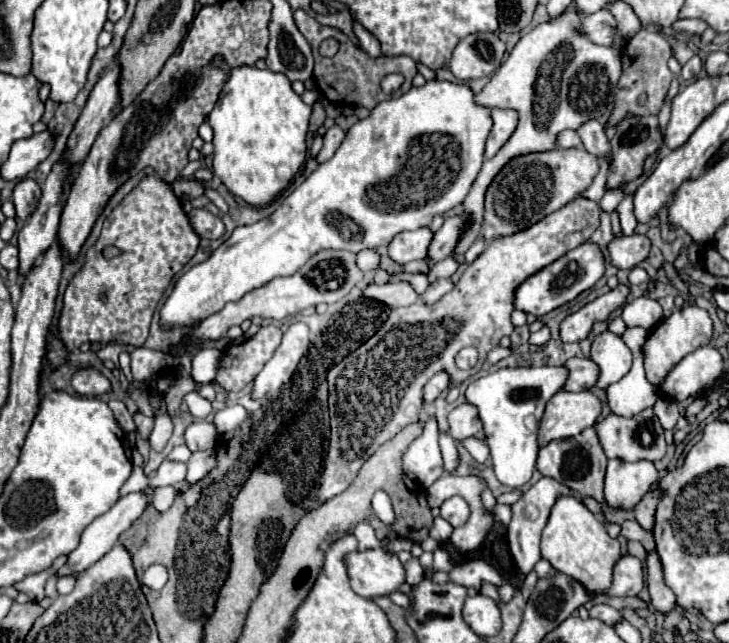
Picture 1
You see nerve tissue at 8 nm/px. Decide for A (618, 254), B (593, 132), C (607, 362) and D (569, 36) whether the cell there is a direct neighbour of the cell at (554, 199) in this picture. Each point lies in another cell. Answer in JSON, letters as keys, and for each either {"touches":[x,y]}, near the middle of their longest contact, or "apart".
{"A":"apart","B":{"touches":[591,153]},"C":"apart","D":{"touches":[497,174]}}

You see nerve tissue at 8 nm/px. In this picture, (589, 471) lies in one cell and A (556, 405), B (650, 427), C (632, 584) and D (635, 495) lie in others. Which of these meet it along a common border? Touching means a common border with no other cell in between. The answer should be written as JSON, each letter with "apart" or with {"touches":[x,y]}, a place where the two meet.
{"A":{"touches":[567,437]},"B":{"touches":[600,442]},"C":"apart","D":{"touches":[604,480]}}

